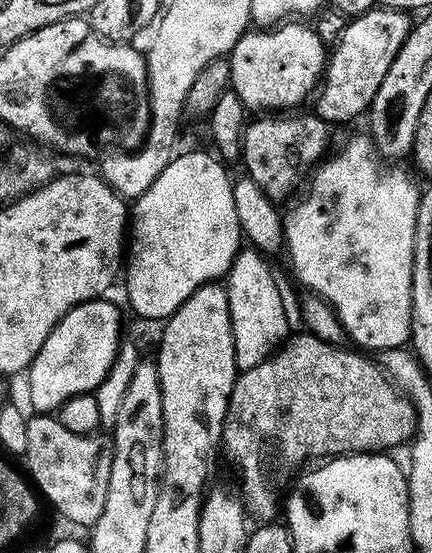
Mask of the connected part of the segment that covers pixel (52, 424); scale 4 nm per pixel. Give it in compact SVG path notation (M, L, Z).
M34 414L27 419L25 471L44 500L46 495L47 502L74 524L93 526L104 510L104 498L108 498L114 446L100 435L73 433L54 414Z

